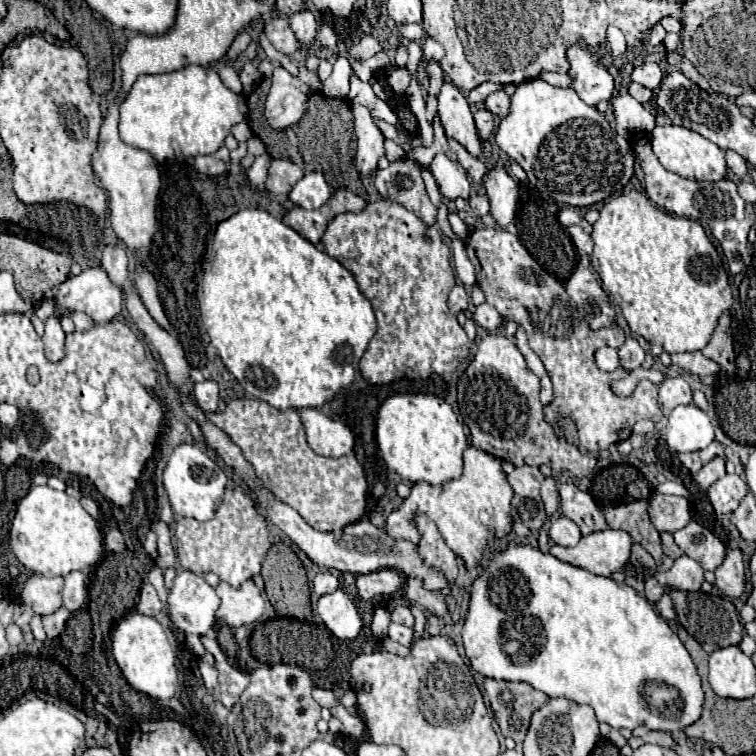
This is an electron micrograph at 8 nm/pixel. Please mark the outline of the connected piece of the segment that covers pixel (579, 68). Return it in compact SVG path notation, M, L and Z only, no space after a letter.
M572 44L566 50L566 58L570 62L570 88L580 96L582 102L588 106L598 106L600 100L612 100L616 90L614 78L592 48Z

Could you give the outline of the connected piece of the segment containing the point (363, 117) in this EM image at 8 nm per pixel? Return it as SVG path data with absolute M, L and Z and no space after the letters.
M352 104L354 114L354 132L358 138L356 148L356 168L362 174L372 174L376 170L376 162L384 156L384 136L372 120L372 114L362 104Z

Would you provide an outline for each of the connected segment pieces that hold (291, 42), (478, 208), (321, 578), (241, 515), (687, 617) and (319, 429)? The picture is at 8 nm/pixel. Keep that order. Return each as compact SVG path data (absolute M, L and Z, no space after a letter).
M274 18L274 20L268 20L266 24L264 24L264 34L268 36L268 40L270 40L270 44L278 50L278 52L282 52L282 54L286 54L286 56L292 56L294 52L296 52L296 36L294 36L294 32L292 32L292 28L290 28L290 24L288 24L288 20L286 18Z
M472 192L468 204L470 204L470 208L472 208L472 212L474 212L476 216L484 216L484 214L488 214L488 198L486 198L486 196L482 196L482 194L474 194L474 192Z
M318 572L316 578L314 578L314 592L316 596L324 596L326 592L334 592L334 588L338 588L338 578L330 572Z
M225 490L224 500L212 520L198 522L192 518L180 518L176 522L176 552L178 562L194 574L202 576L214 572L220 580L236 588L260 574L260 566L272 546L272 538L270 526L264 516L258 516L254 500L244 492L240 498L240 490Z
M670 592L674 604L676 604L676 612L678 612L678 622L688 630L690 636L694 636L700 646L712 654L718 648L726 648L726 646L736 646L742 640L742 624L738 618L738 612L734 608L734 604L724 598L724 596L712 596L712 594L704 594L704 592Z
M302 408L300 418L306 428L308 446L328 458L340 458L354 448L354 436L346 424L340 420L332 420L322 410L316 408Z

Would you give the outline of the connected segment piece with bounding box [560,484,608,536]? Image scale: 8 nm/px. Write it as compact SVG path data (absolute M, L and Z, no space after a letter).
M574 484L560 486L560 512L562 512L562 516L574 520L584 536L592 534L596 530L608 528L604 514L596 506L592 496L578 490Z

